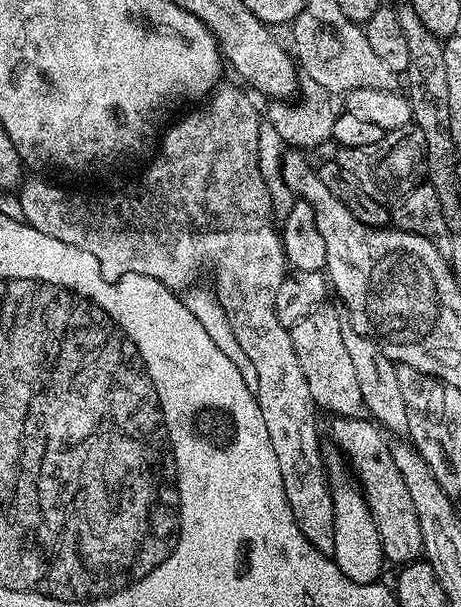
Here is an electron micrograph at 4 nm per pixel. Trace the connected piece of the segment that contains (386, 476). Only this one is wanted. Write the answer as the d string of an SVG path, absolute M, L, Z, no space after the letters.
M336 416L333 417L331 421L332 438L337 442L333 443L335 443L341 455L346 459L351 473L355 475L355 477L356 474L360 477L360 479L358 479L360 492L364 495L366 504L374 516L374 524L378 524L378 536L382 540L382 552L384 553L385 559L387 559L389 563L396 562L395 564L407 564L417 561L424 553L422 528L418 528L418 512L414 512L414 500L410 500L410 491L406 488L406 480L402 480L402 476L394 464L392 446L390 442L384 439L384 437L386 437L385 431L381 429L375 421L369 420L364 416L354 418L341 418Z

